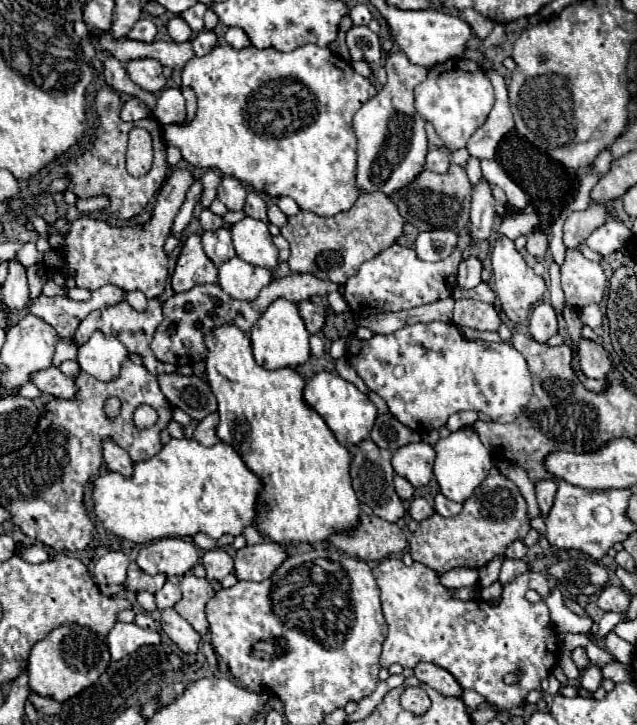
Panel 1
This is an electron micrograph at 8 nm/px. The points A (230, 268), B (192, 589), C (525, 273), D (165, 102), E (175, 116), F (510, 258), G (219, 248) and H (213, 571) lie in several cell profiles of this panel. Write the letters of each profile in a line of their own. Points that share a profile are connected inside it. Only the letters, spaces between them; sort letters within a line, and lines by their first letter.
A
B
C F
D E
G
H

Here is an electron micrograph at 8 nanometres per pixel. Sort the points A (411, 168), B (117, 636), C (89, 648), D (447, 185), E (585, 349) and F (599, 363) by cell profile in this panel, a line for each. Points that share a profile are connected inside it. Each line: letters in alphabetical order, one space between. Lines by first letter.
A
B
C
D
E F

